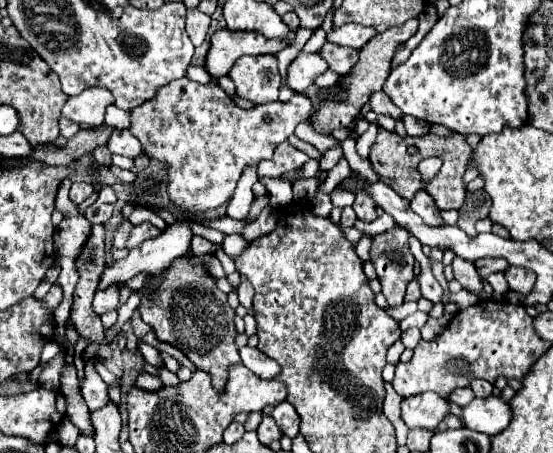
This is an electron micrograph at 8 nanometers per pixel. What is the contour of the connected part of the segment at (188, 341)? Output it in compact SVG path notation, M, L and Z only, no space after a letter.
M183 255L183 257L177 257L173 261L173 277L167 277L163 281L163 285L157 289L159 291L157 297L153 297L153 293L147 293L143 297L143 301L139 305L141 319L155 329L155 333L161 341L167 341L167 343L183 349L187 353L187 357L197 365L197 369L209 371L213 377L213 387L221 391L225 387L225 381L227 381L229 365L241 361L239 351L233 343L233 339L237 335L235 323L233 323L235 309L231 309L231 305L227 303L227 295L221 293L219 289L215 289L215 279L203 267L191 267L187 263L187 257L189 255Z

